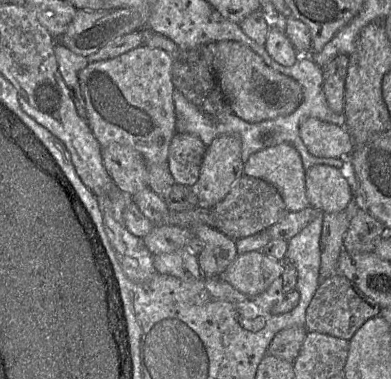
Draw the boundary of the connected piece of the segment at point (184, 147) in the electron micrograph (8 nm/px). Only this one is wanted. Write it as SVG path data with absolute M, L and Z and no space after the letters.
M175 133L168 154L169 171L177 184L193 187L199 179L206 146L195 135Z

